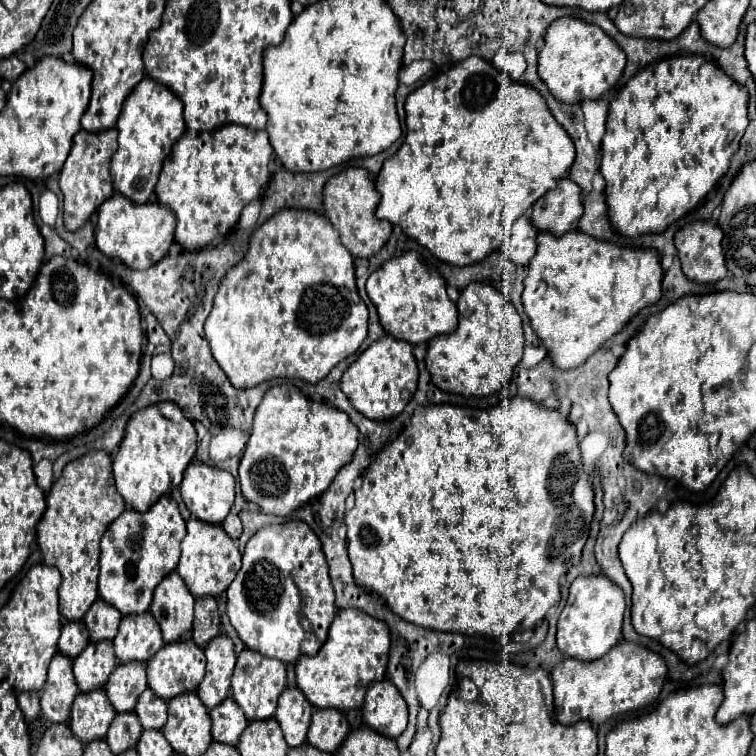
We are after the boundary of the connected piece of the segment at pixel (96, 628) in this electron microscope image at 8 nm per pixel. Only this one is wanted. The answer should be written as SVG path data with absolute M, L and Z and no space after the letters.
M98 599L86 613L84 623L90 631L90 641L98 643L98 641L112 641L118 625L122 621L122 615L118 613L116 607L112 607L110 603Z

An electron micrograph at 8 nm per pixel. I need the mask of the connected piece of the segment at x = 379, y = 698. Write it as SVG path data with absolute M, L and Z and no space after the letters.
M390 679L370 683L362 707L362 717L380 735L396 739L408 723L408 707Z

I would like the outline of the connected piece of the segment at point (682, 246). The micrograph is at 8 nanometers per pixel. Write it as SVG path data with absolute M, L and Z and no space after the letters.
M712 219L694 221L676 233L674 243L682 271L690 281L714 283L726 277L722 237L722 229Z

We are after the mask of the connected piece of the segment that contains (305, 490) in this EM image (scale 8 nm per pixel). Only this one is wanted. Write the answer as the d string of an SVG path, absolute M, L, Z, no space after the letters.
M274 385L256 409L252 433L240 461L242 495L264 513L288 517L330 487L338 471L350 463L356 447L358 427L350 423L346 413L336 411L326 401L310 401L294 385Z

